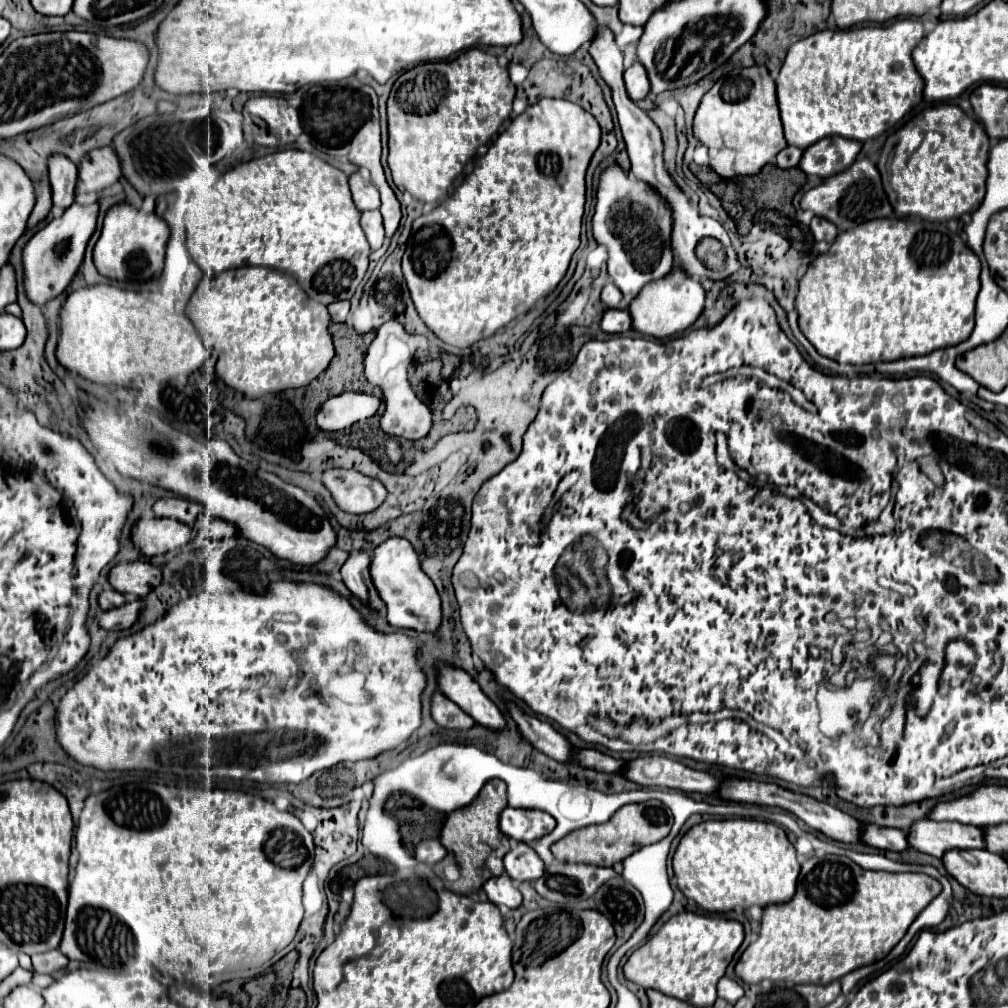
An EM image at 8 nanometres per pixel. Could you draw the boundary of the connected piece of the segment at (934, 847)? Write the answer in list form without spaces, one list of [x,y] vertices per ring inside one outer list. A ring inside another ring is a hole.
[[[918,819],[912,823],[912,827],[908,829],[908,845],[920,853],[928,853],[932,857],[942,857],[944,851],[948,849],[984,849],[984,841],[982,841],[982,831],[974,825],[960,825],[954,821],[930,821],[930,819]]]

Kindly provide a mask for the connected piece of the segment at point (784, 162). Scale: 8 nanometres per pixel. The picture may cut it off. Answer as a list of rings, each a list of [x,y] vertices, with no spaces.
[[[784,147],[778,153],[778,157],[776,157],[776,165],[780,169],[792,169],[792,167],[798,165],[800,157],[802,157],[802,149],[798,149],[798,147]]]

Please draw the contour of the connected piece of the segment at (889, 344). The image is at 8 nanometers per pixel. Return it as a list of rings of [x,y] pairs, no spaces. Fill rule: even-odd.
[[[888,217],[888,219],[872,219],[872,221],[866,221],[864,225],[856,225],[856,229],[850,229],[850,231],[844,231],[836,237],[836,241],[832,243],[830,251],[818,255],[810,265],[808,265],[808,271],[806,275],[800,279],[798,283],[798,295],[796,295],[796,311],[798,311],[798,325],[800,325],[800,331],[804,333],[804,337],[816,347],[816,351],[828,359],[834,359],[838,363],[850,363],[850,365],[864,365],[864,363],[876,363],[876,361],[892,361],[892,359],[902,359],[902,357],[912,357],[912,355],[926,355],[934,349],[940,349],[940,347],[950,347],[950,345],[956,345],[956,343],[962,343],[964,339],[970,337],[972,329],[974,329],[974,307],[976,307],[976,295],[980,291],[980,259],[972,253],[972,249],[966,247],[966,243],[956,235],[952,233],[944,223],[938,223],[938,221],[918,221],[914,223],[912,219],[900,219],[900,217]]]

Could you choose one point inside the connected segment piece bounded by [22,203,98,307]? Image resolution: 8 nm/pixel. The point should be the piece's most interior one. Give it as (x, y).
(46, 274)

